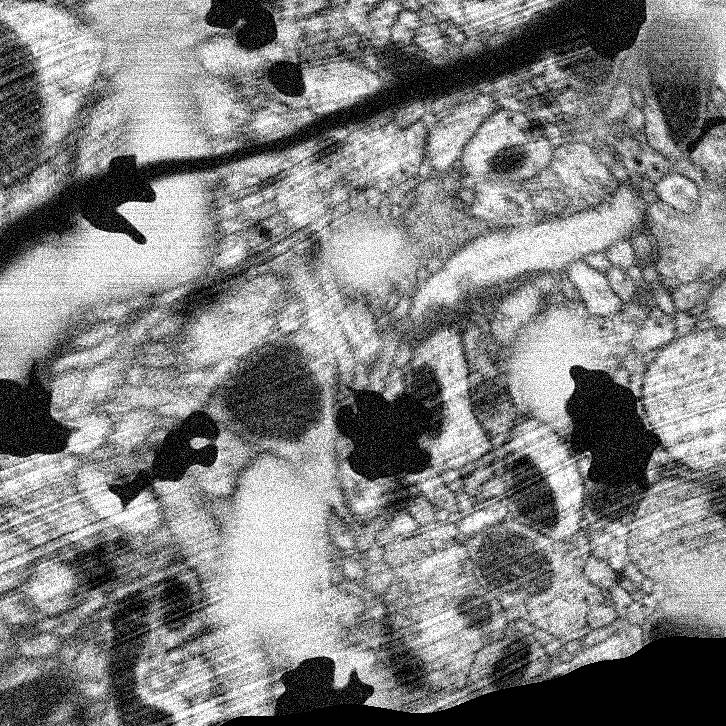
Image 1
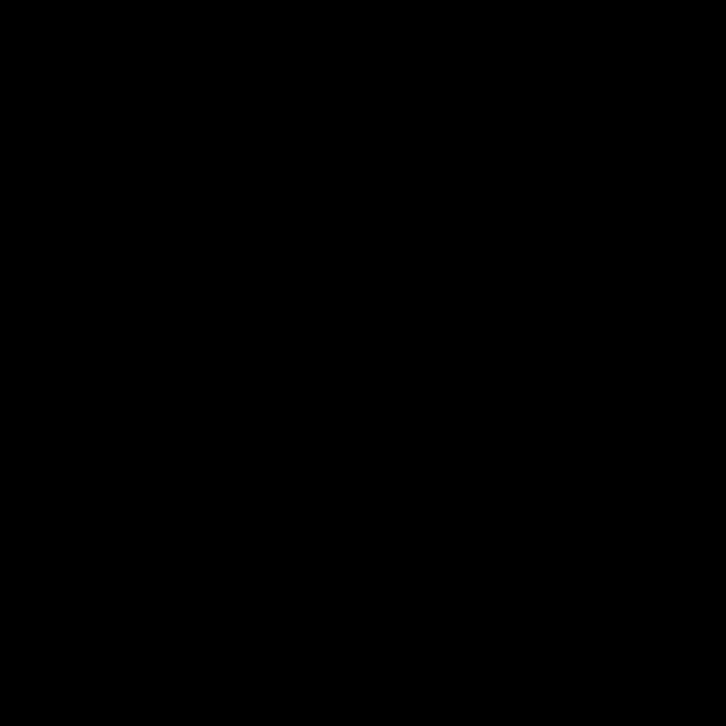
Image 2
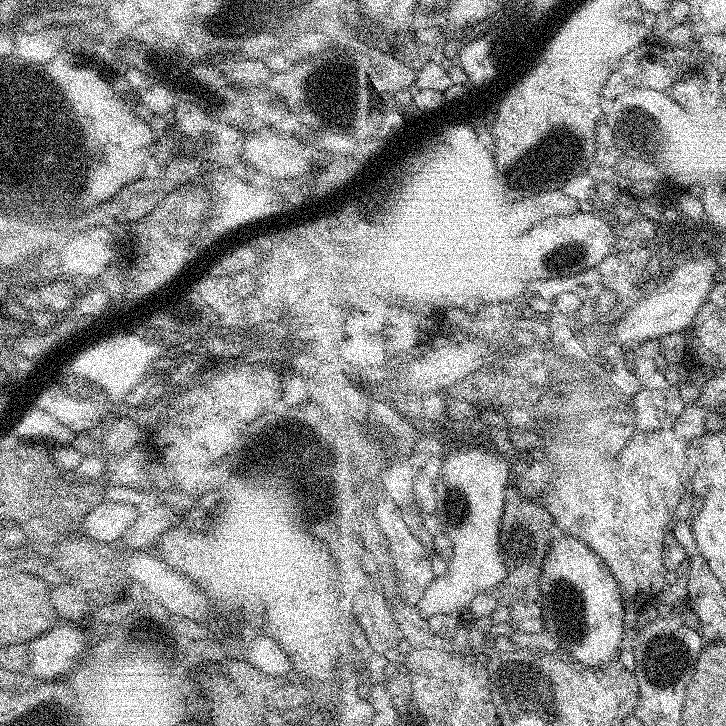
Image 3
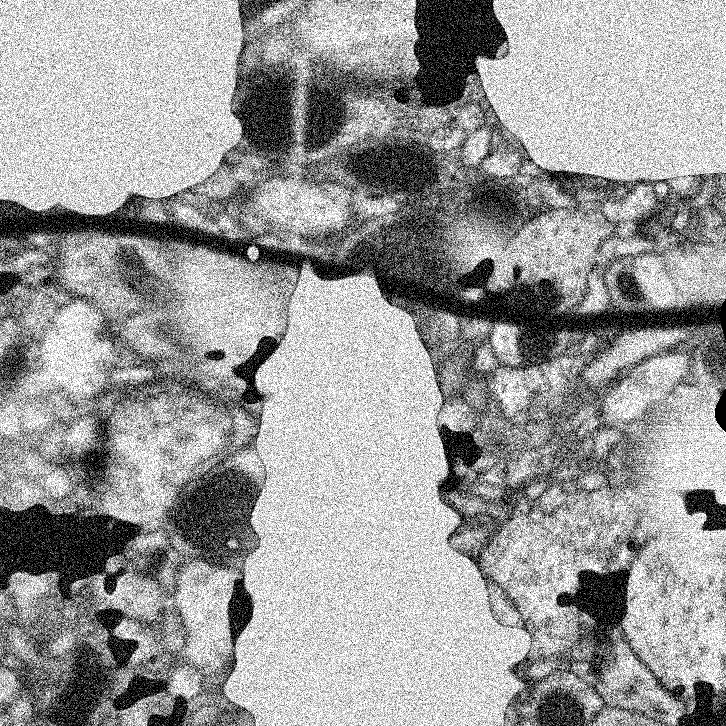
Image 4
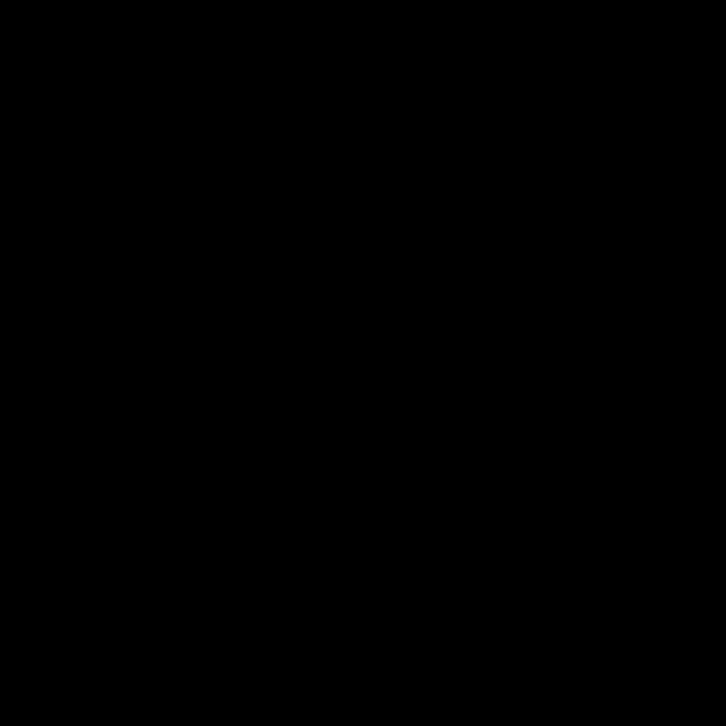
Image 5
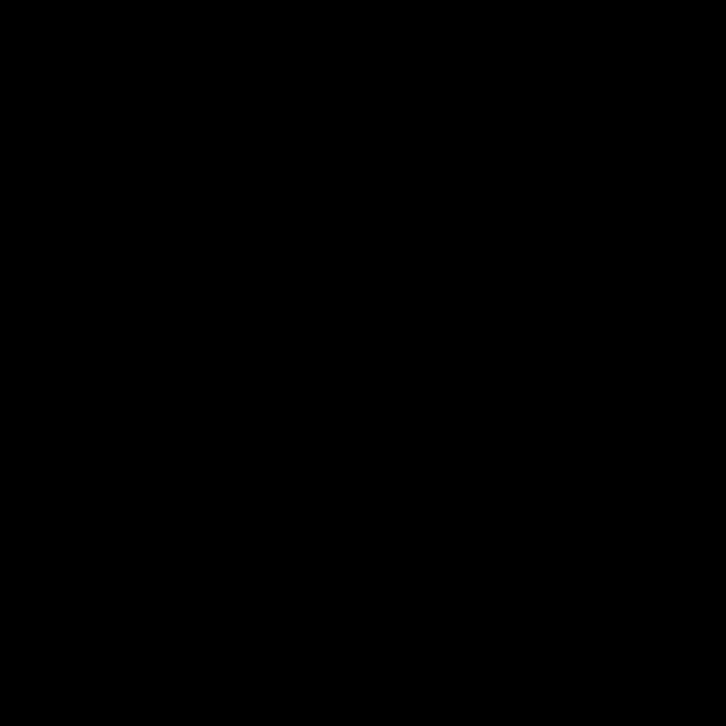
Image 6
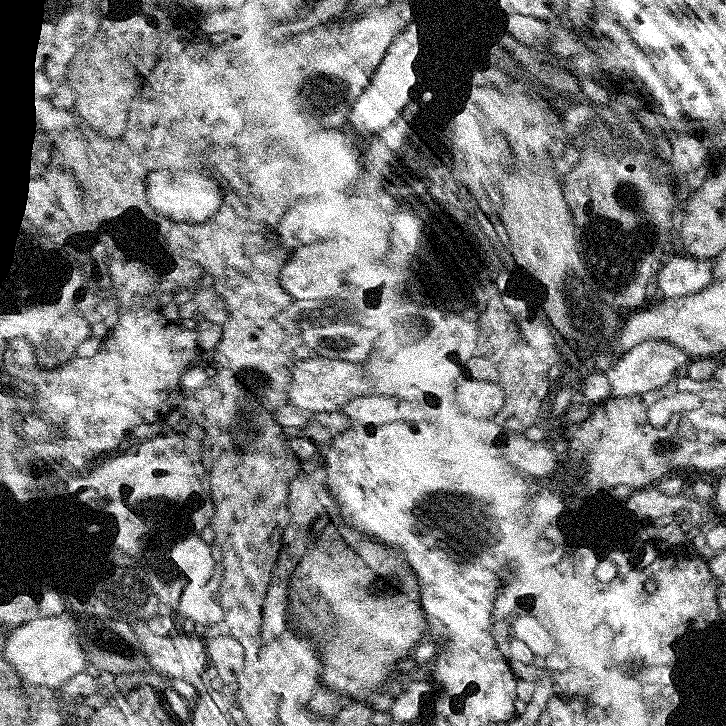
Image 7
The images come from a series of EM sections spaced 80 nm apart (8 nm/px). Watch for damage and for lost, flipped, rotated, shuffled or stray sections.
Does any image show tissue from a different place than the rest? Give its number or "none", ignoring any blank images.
7

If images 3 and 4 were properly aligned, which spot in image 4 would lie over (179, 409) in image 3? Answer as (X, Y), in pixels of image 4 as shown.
(129, 436)

